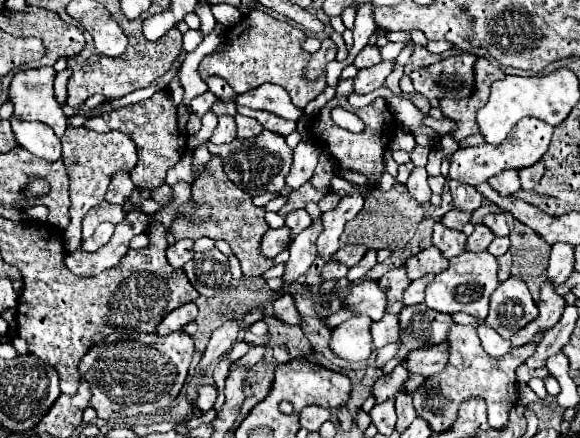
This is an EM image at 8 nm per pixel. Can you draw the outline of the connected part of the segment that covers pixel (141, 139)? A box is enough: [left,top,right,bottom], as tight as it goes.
[85,91,191,189]

